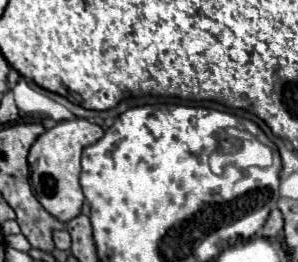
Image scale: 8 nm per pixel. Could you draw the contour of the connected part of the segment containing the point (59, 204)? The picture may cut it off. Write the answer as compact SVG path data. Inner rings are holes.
M75 118L75 120L55 124L43 136L39 136L39 140L35 140L35 144L31 146L31 152L29 152L31 188L37 200L43 204L43 208L51 212L55 218L59 218L61 222L67 222L81 212L81 206L85 200L81 184L79 184L81 152L85 146L93 144L101 136L103 136L101 126L85 118Z

